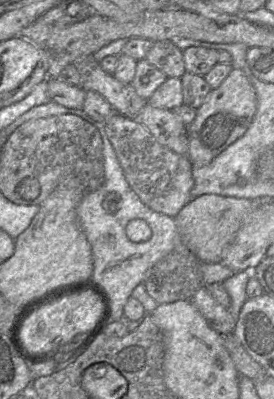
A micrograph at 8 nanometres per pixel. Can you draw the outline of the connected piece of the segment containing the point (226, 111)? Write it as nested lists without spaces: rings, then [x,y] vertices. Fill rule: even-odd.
[[[233,68],[221,85],[212,89],[206,101],[197,109],[194,121],[188,126],[188,158],[193,167],[211,163],[228,146],[239,139],[250,126],[257,110],[257,96],[245,73]]]

